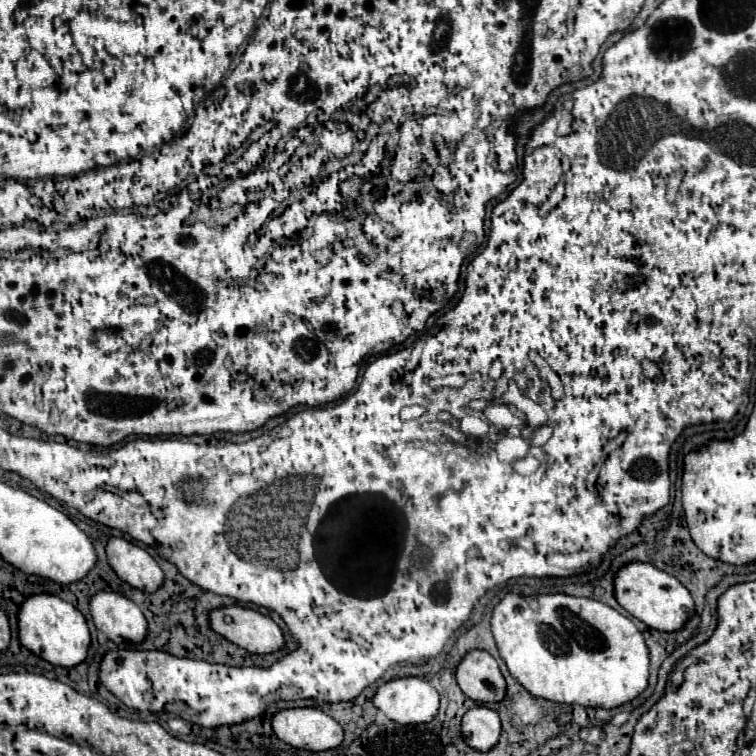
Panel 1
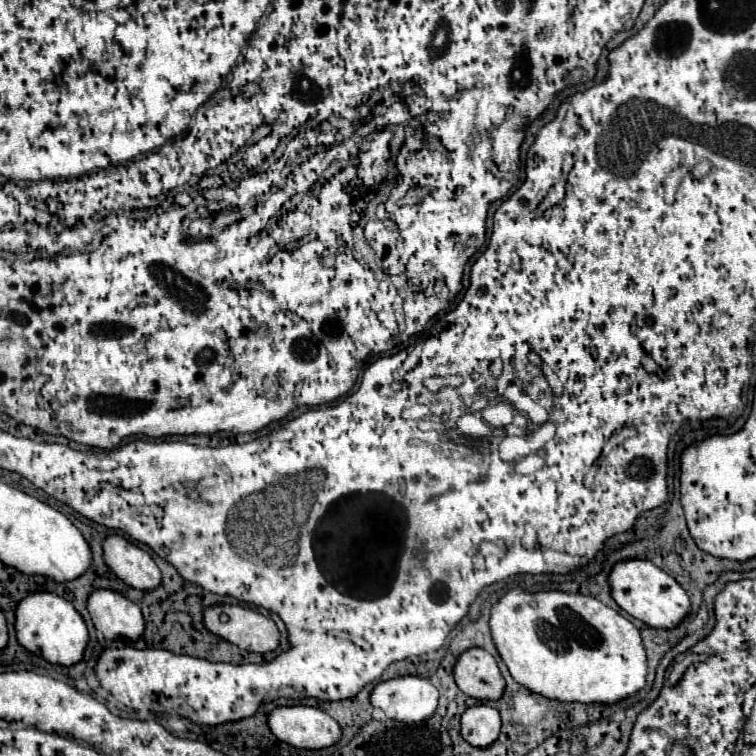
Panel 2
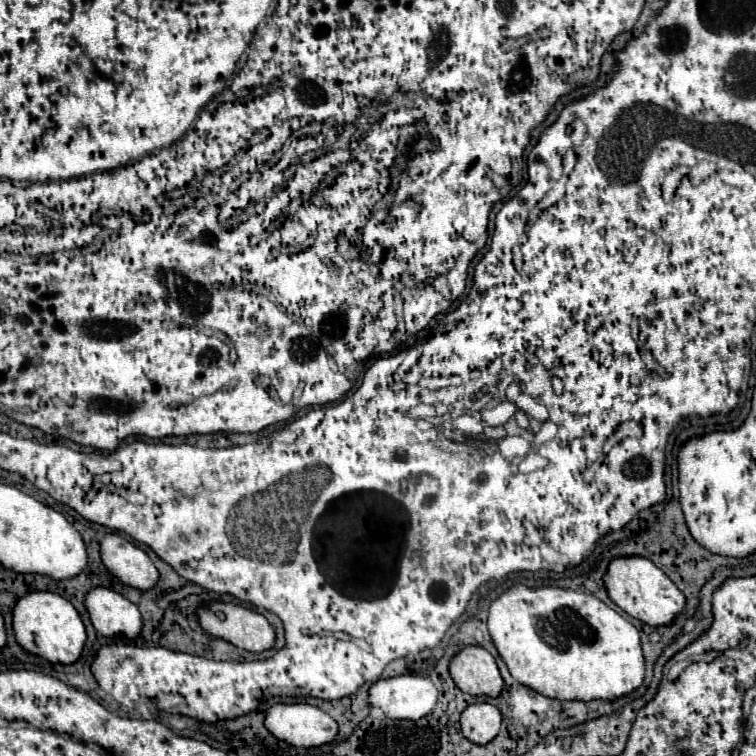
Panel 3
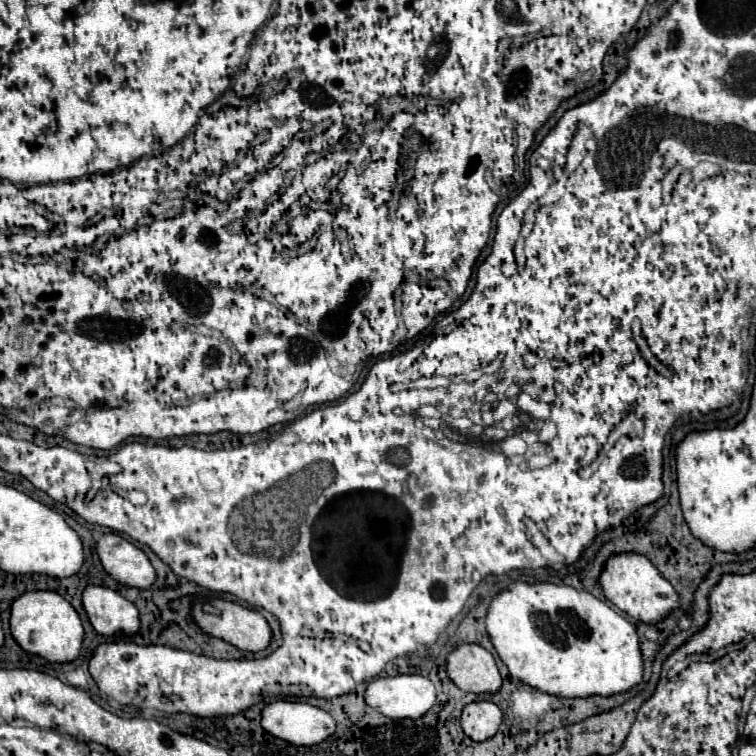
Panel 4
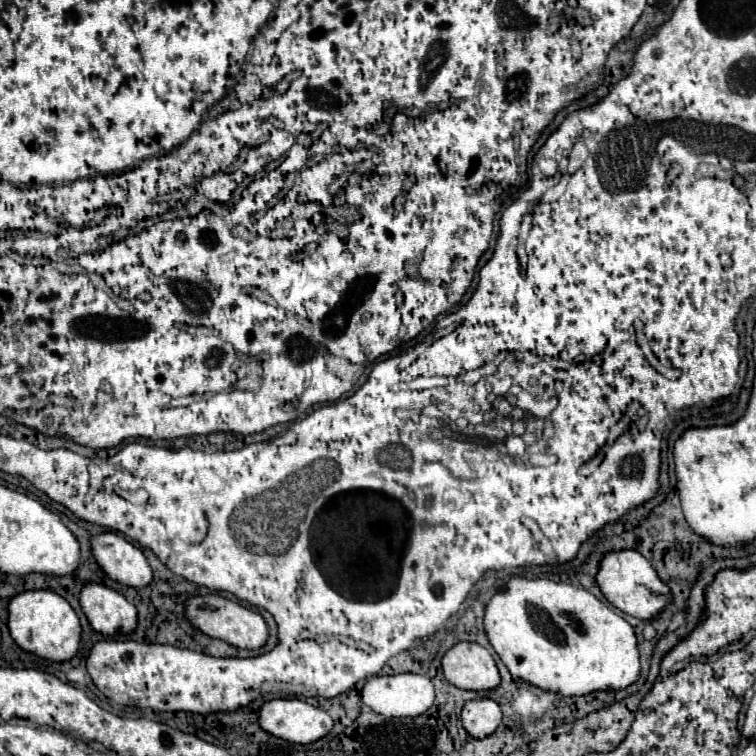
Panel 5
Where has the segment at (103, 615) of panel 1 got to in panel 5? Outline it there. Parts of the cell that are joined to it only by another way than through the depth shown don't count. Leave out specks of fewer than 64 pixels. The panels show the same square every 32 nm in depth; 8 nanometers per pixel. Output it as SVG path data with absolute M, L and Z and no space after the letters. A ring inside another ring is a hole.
M86 584L80 592L80 606L90 626L104 636L132 632L136 628L134 604L108 586Z

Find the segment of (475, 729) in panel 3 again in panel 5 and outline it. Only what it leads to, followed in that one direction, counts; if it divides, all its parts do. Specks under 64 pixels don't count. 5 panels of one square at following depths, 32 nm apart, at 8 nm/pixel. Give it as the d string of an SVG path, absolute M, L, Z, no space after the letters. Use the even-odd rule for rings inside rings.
M474 698L464 704L460 718L462 718L462 726L470 736L486 738L498 728L502 720L502 712L492 698Z

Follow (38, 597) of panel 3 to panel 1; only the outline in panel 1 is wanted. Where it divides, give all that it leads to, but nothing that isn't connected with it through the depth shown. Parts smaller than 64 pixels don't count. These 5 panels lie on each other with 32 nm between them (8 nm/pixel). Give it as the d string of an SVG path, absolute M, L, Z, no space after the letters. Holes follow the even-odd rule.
M54 594L28 596L18 610L18 638L36 656L44 658L54 666L72 668L86 658L90 646L90 632L84 616L66 600Z

